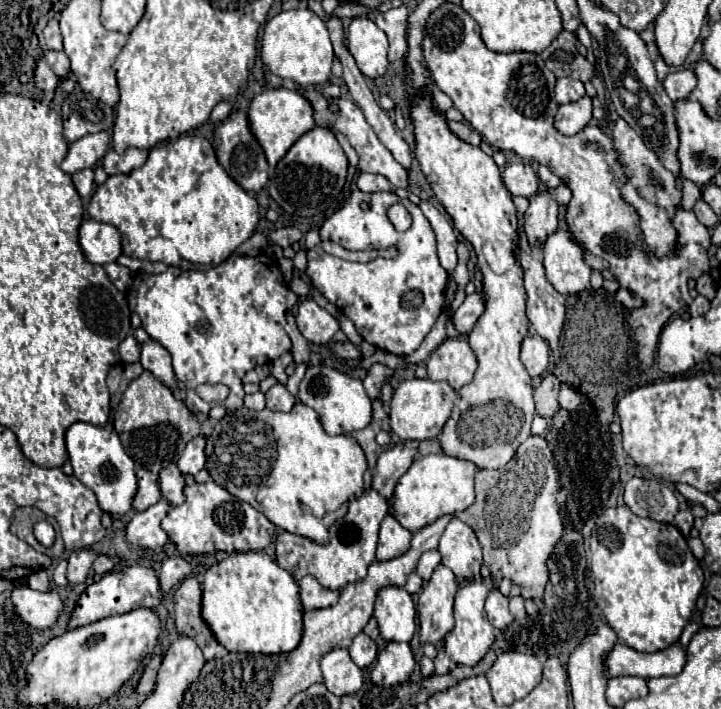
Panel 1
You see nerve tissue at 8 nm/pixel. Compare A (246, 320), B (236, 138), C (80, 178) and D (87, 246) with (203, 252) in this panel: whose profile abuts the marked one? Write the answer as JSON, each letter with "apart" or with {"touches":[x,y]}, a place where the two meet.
{"A":{"touches":[216,265]},"B":{"touches":[229,175]},"C":{"touches":[93,191]},"D":{"touches":[112,225]}}

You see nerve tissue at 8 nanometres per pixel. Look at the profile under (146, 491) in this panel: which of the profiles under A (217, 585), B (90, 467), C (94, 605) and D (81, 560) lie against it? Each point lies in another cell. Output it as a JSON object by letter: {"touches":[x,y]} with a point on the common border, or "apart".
{"A":"apart","B":{"touches":[135,489]},"C":"apart","D":"apart"}

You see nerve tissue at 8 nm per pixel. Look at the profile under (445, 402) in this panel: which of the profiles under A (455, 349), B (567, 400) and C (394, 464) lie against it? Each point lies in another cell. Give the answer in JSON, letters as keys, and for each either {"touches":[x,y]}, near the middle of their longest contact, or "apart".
{"A":{"touches":[443,381]},"B":"apart","C":{"touches":[406,442]}}

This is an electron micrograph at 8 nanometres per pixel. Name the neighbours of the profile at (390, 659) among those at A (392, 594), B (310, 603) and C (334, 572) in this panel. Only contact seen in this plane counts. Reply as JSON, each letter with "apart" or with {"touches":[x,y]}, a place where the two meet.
{"A":{"touches":[396,642]},"B":"apart","C":"apart"}

